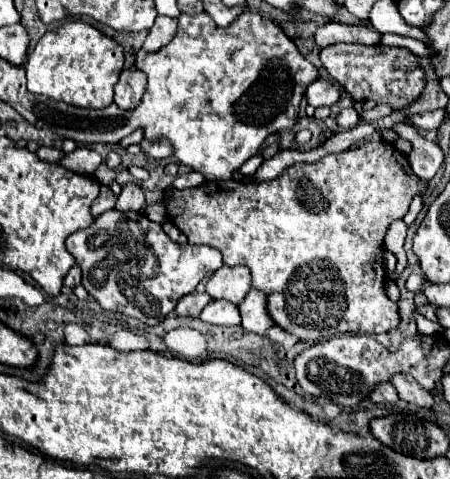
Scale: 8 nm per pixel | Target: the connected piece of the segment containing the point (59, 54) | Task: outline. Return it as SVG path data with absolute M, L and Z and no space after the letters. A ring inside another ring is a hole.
M72 21L48 31L38 41L26 63L26 77L30 93L34 95L46 95L72 107L102 109L114 101L114 85L122 67L124 51L114 39L102 35L88 23Z

